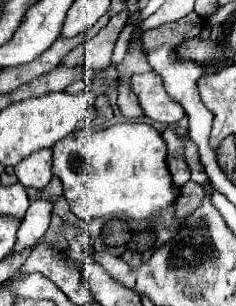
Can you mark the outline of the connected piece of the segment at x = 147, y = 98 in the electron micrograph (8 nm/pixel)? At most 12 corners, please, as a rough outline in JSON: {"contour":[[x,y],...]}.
{"contour":[[159,74],[133,76],[145,116],[167,126],[185,116]]}

